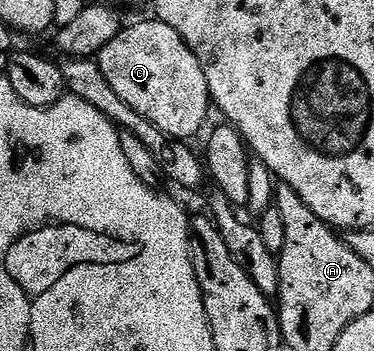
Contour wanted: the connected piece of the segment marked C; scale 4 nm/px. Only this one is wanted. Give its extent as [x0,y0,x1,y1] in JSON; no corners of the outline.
[99,17,211,141]

